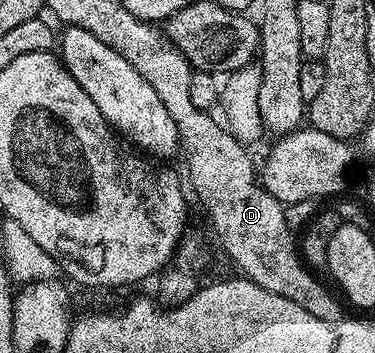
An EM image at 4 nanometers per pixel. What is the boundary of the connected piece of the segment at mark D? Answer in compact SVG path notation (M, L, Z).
M166 41L163 87L156 87L155 93L159 93L159 101L163 101L167 113L171 113L171 121L175 121L179 151L182 156L185 154L185 163L189 166L188 186L191 191L193 186L198 201L205 206L226 253L237 259L240 274L255 285L279 297L287 297L287 301L295 301L295 305L303 305L303 309L307 309L311 317L319 317L319 321L340 323L342 300L337 300L303 262L295 235L289 232L289 223L285 220L286 208L259 182L255 167L253 171L253 159L245 152L248 151L246 144L240 143L218 120L217 124L209 111L201 111L192 104L193 73L194 68L185 60L185 54Z

